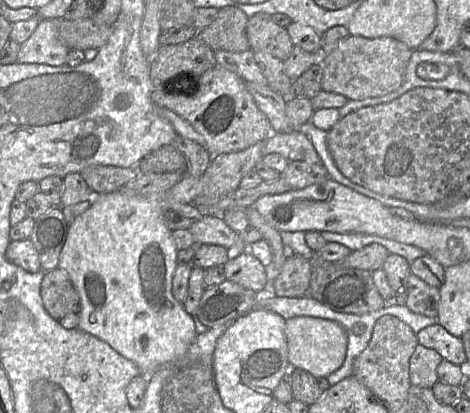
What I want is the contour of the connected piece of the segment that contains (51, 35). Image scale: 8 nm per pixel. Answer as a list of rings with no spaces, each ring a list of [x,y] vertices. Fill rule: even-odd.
[[[40,19],[31,36],[20,44],[17,63],[67,65],[69,50],[61,40],[57,19]]]

